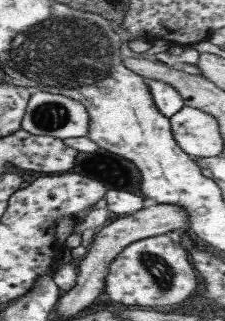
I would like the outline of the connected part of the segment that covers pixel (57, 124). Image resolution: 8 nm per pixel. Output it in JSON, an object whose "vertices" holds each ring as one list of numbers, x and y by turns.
{"vertices":[[38,91,29,96,20,129,56,139,85,137,88,115,82,103,61,94]]}

